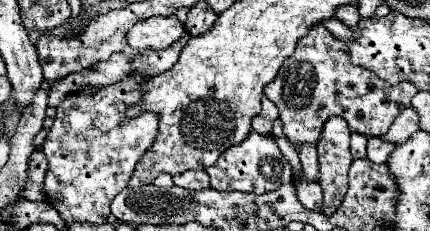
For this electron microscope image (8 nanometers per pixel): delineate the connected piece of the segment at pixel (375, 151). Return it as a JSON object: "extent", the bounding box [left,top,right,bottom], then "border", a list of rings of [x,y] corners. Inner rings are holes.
{"extent":[368,136,394,164],"border":[[[378,136],[368,138],[368,160],[376,164],[384,164],[386,156],[390,154],[390,148],[394,148],[394,144],[386,144]]]}

